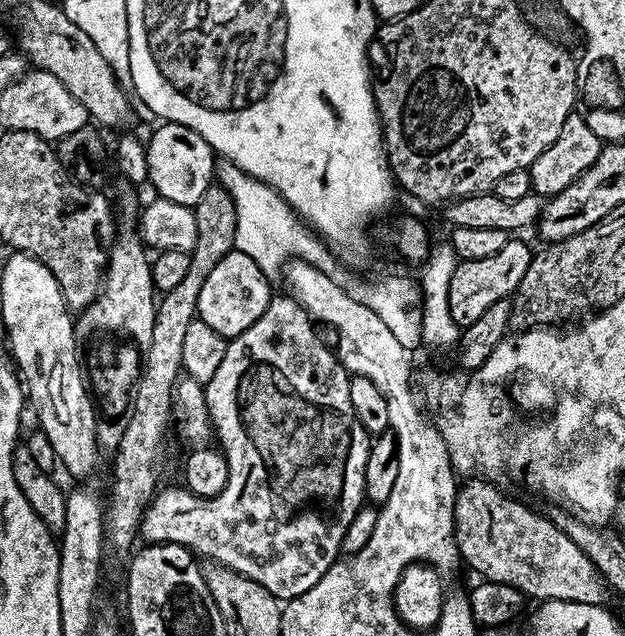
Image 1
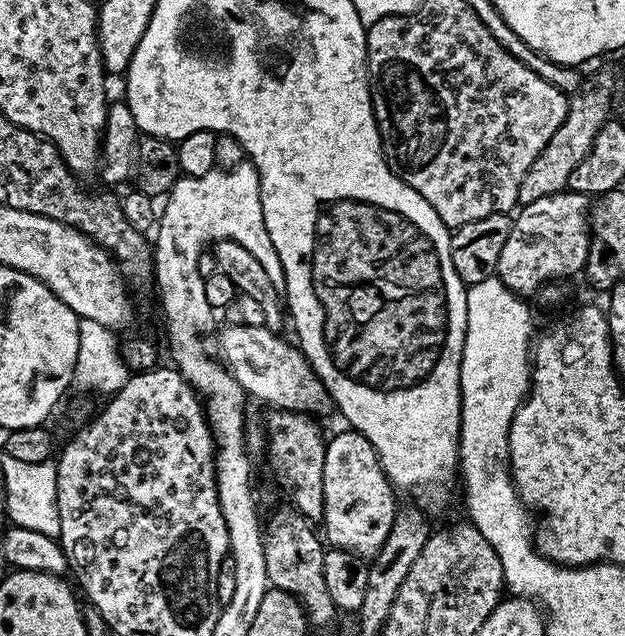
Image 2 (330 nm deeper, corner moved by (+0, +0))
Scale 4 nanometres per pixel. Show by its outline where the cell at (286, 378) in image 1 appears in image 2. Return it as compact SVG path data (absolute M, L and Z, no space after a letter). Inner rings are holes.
M272 410L268 416L266 444L268 440L268 464L280 483L280 488L289 496L291 507L309 522L324 519L324 495L322 494L322 466L326 436L320 433L315 419L305 413L291 410Z

